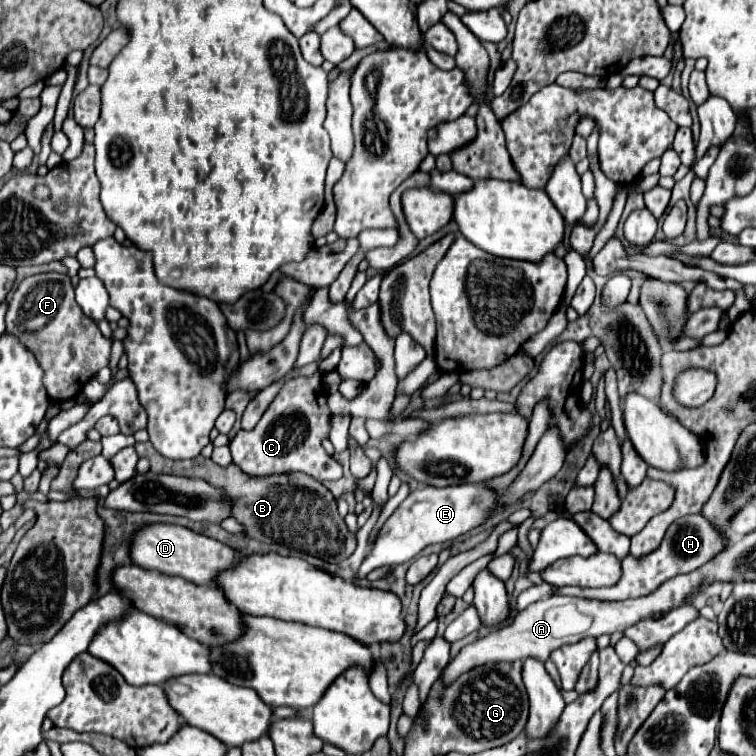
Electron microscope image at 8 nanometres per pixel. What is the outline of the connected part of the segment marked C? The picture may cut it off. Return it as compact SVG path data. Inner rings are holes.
M321 371L311 377L289 379L279 395L273 399L261 421L251 429L239 429L231 439L233 461L249 475L271 475L287 471L303 471L319 481L335 479L335 459L327 457L323 439L331 433L331 411L327 407L327 393ZM297 421L297 423L293 423Z

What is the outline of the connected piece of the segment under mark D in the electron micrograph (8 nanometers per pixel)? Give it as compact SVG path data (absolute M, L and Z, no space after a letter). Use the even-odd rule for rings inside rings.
M157 523L143 527L137 533L137 537L133 537L131 559L135 561L135 565L143 569L159 571L163 575L177 575L195 585L207 585L219 589L219 575L237 565L239 553L233 547L215 541L211 537L199 535L187 527Z

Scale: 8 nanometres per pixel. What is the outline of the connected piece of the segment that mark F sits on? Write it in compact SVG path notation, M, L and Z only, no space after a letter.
M41 273L23 279L9 301L5 323L7 331L19 337L45 369L43 381L53 401L75 397L101 367L109 365L111 339L103 337L97 323L81 313L67 273Z

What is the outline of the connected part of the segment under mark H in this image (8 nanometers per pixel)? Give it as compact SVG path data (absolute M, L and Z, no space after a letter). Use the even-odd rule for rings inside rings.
M703 513L685 515L677 521L673 521L657 549L643 557L627 555L623 559L623 575L617 585L605 587L605 589L579 589L579 587L555 587L555 595L571 595L571 597L583 597L583 599L597 599L597 601L623 601L623 599L635 599L641 595L649 595L653 589L657 589L663 581L669 577L691 573L703 563L711 561L717 553L721 553L729 543L729 537L717 529L709 519L703 517Z

